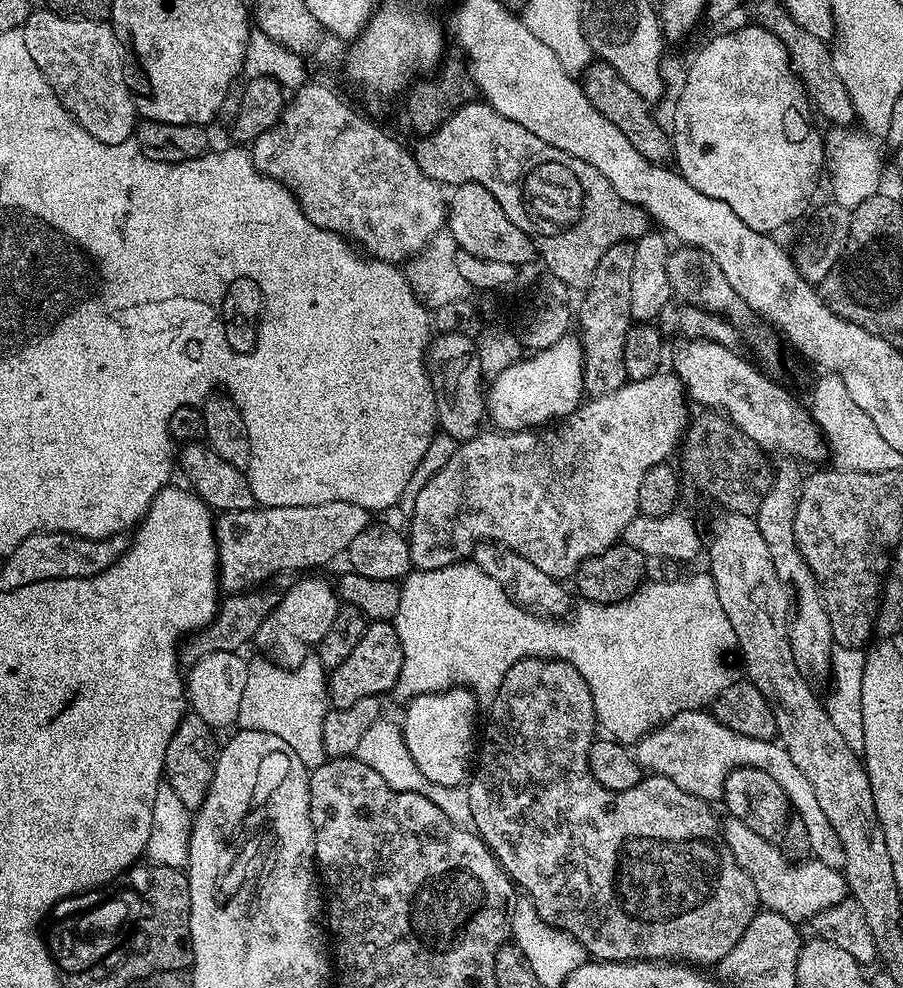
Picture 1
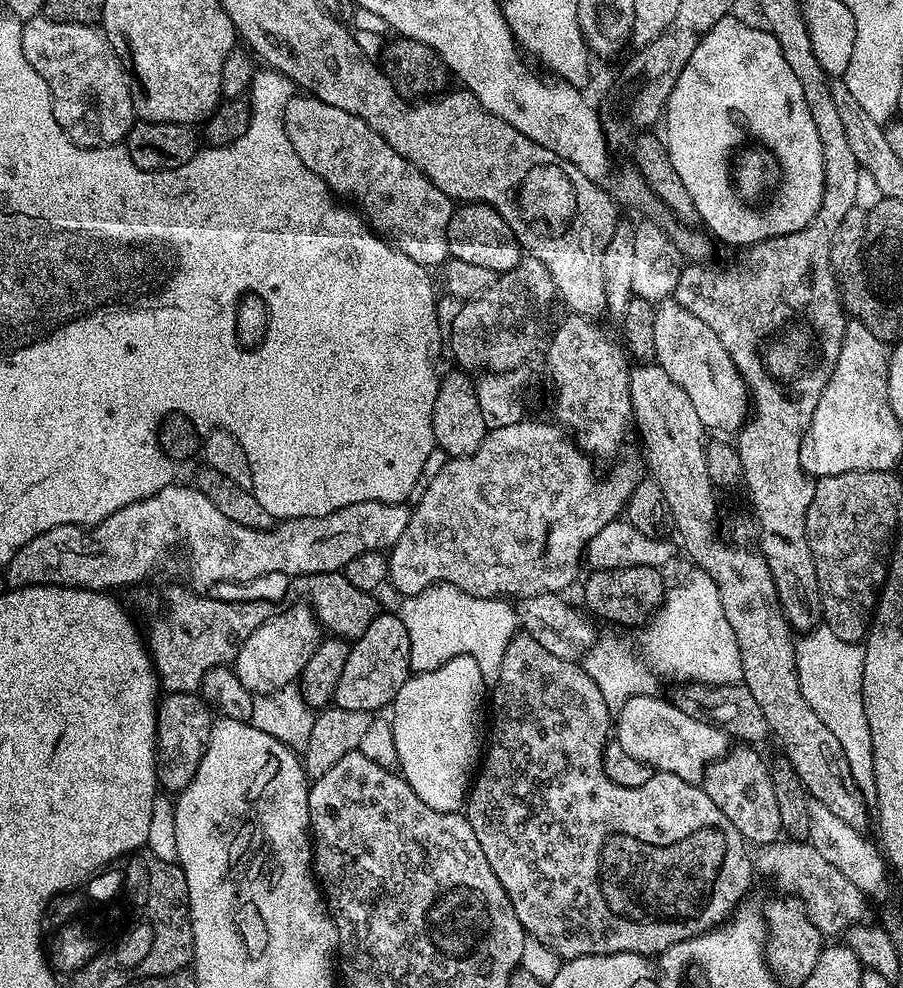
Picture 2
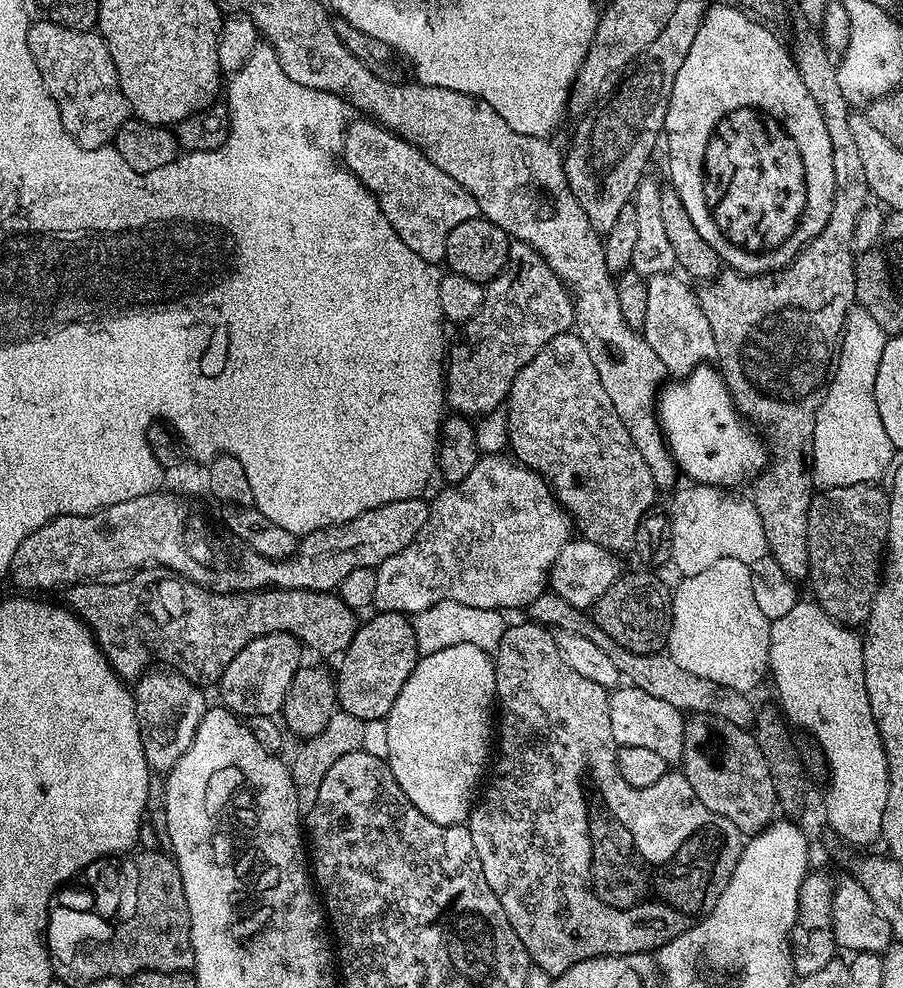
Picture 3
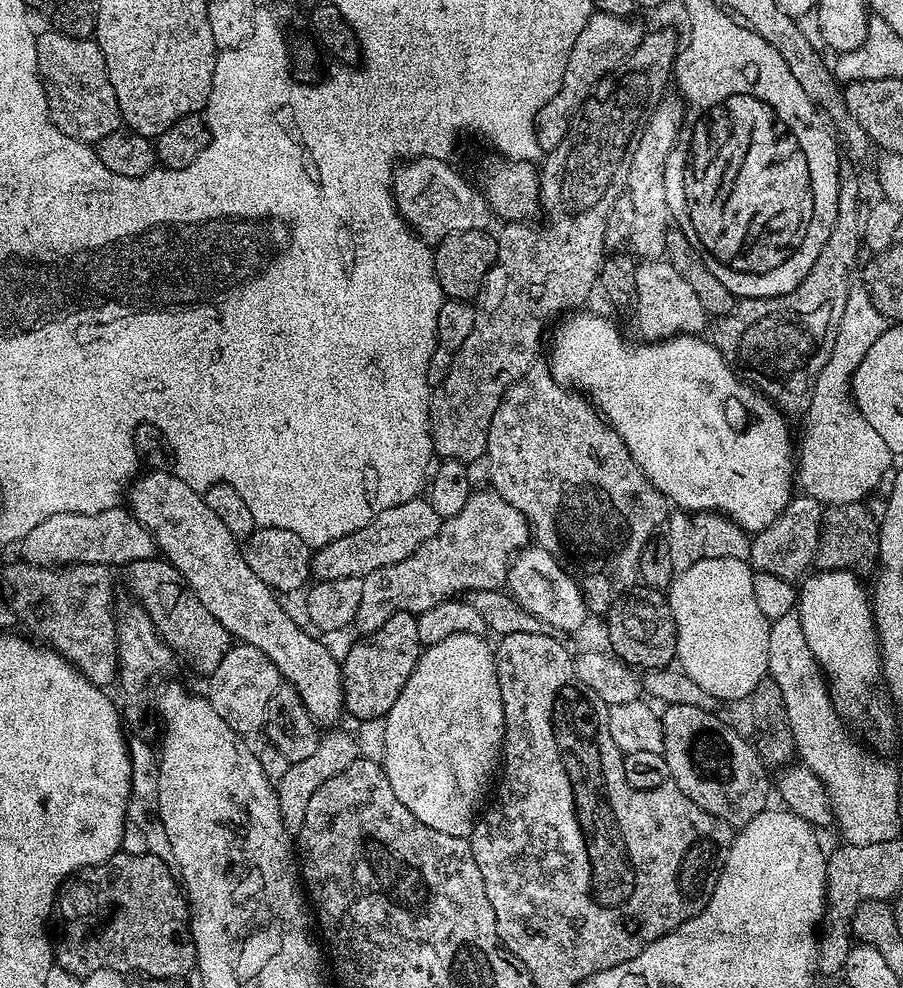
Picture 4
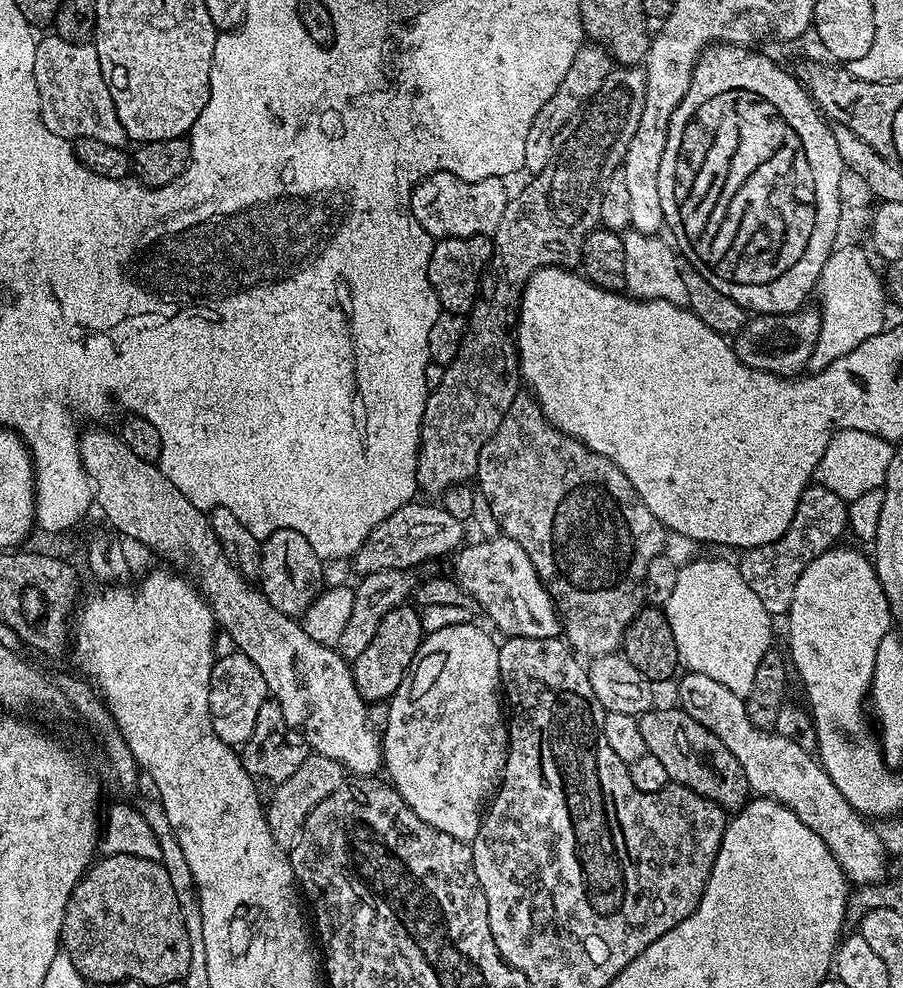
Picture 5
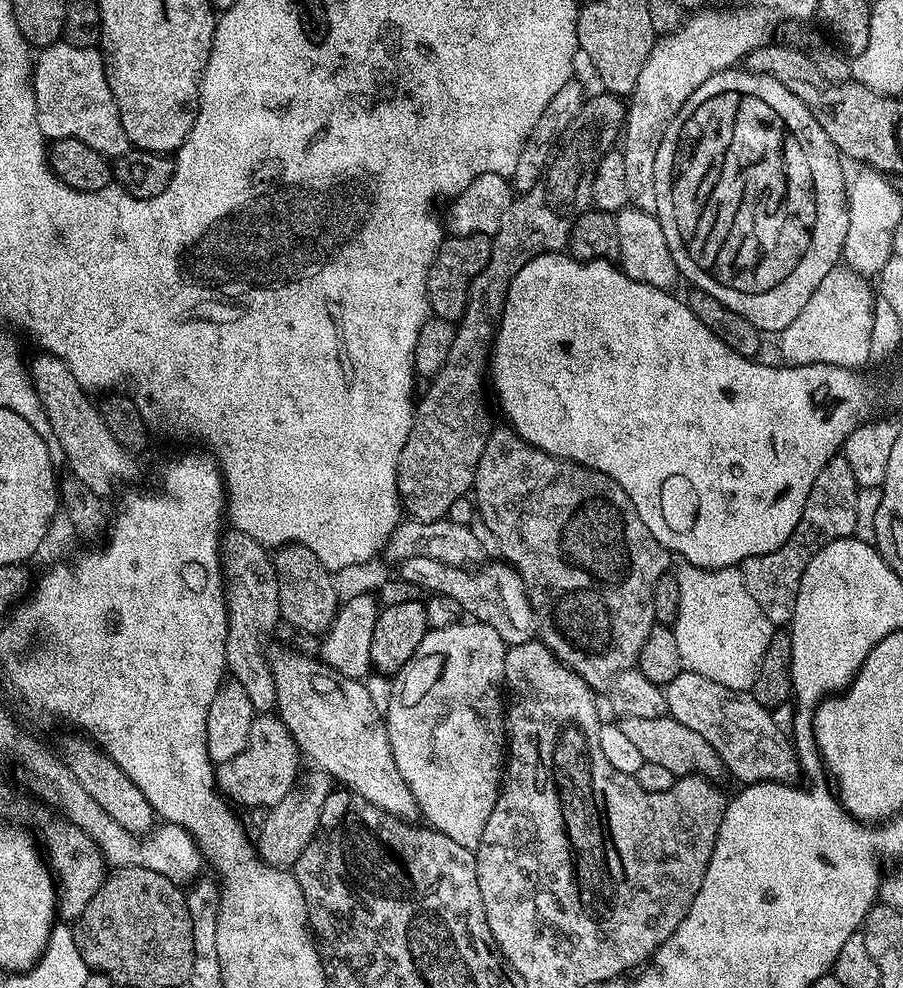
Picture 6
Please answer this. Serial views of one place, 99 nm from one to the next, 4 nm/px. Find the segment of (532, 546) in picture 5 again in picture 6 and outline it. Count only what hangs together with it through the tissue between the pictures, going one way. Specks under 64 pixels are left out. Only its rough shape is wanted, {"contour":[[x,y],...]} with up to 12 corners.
{"contour":[[489,431],[471,490],[540,643],[640,659],[673,553],[606,474]]}

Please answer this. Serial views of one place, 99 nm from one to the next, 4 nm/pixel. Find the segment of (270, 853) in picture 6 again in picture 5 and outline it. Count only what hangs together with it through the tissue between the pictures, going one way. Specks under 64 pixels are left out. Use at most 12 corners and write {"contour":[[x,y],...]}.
{"contour":[[310,754],[275,785],[268,825],[285,850],[310,810],[345,782],[334,758]]}

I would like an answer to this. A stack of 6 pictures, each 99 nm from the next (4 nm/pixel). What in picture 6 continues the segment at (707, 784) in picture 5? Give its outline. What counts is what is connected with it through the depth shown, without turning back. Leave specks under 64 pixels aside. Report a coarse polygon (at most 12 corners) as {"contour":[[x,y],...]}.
{"contour":[[667,714],[625,716],[622,734],[644,760],[678,778],[716,782],[722,758]]}

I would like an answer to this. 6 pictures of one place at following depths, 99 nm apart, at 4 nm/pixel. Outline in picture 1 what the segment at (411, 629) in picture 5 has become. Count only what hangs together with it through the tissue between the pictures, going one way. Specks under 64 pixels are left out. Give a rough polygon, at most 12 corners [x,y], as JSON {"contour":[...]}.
{"contour":[[372,622],[331,669],[332,708],[391,693],[402,670],[395,623]]}

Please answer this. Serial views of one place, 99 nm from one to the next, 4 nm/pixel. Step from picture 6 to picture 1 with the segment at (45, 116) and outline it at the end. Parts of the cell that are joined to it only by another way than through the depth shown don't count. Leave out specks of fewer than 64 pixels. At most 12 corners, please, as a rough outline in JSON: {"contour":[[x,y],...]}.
{"contour":[[33,11],[30,58],[90,135],[138,123],[111,23]]}

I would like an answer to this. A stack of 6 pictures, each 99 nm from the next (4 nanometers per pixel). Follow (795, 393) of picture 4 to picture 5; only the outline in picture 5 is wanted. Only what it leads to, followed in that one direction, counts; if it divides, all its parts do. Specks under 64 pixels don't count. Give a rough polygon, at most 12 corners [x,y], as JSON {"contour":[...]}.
{"contour":[[820,313],[753,315],[734,336],[754,370],[795,378],[820,337]]}

